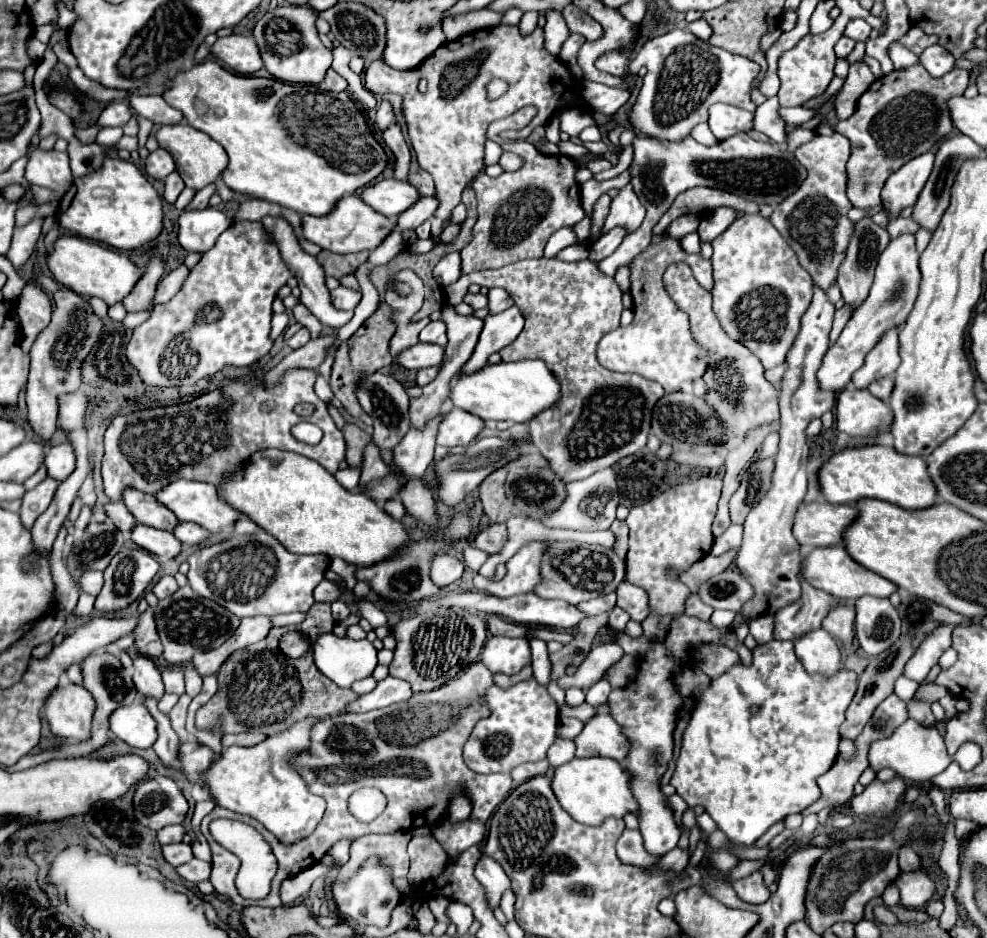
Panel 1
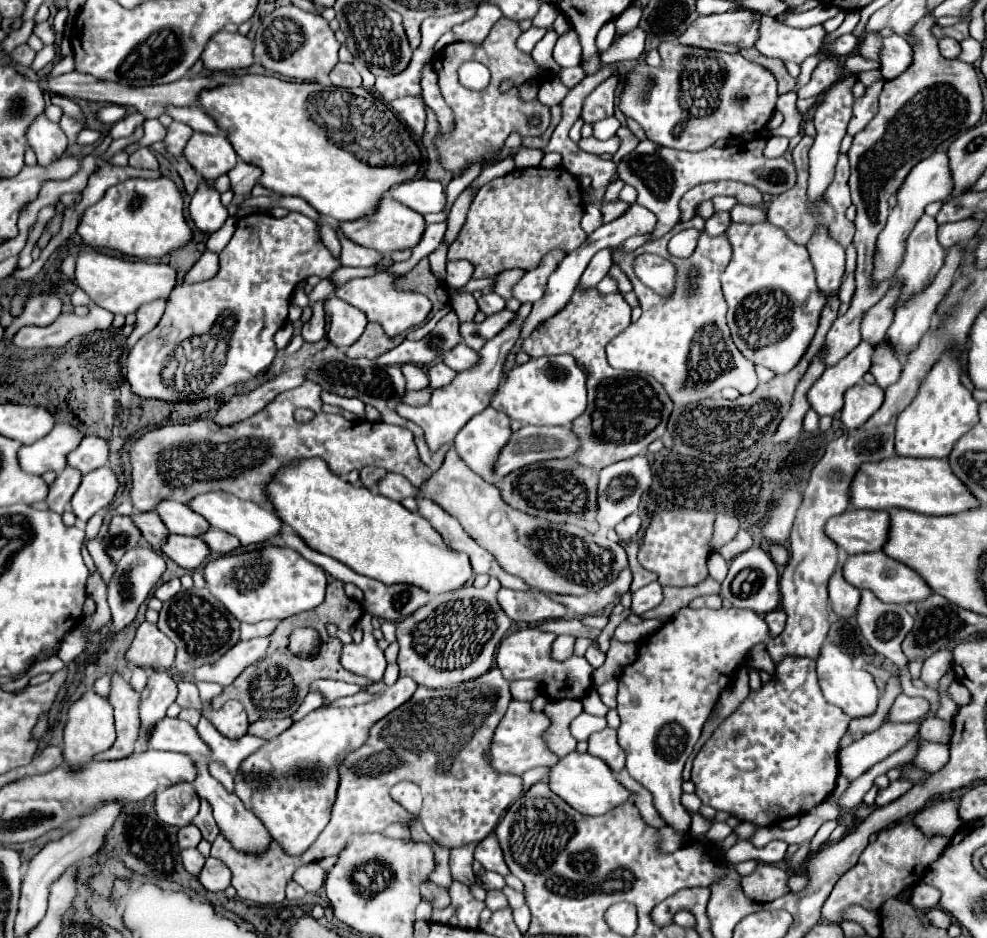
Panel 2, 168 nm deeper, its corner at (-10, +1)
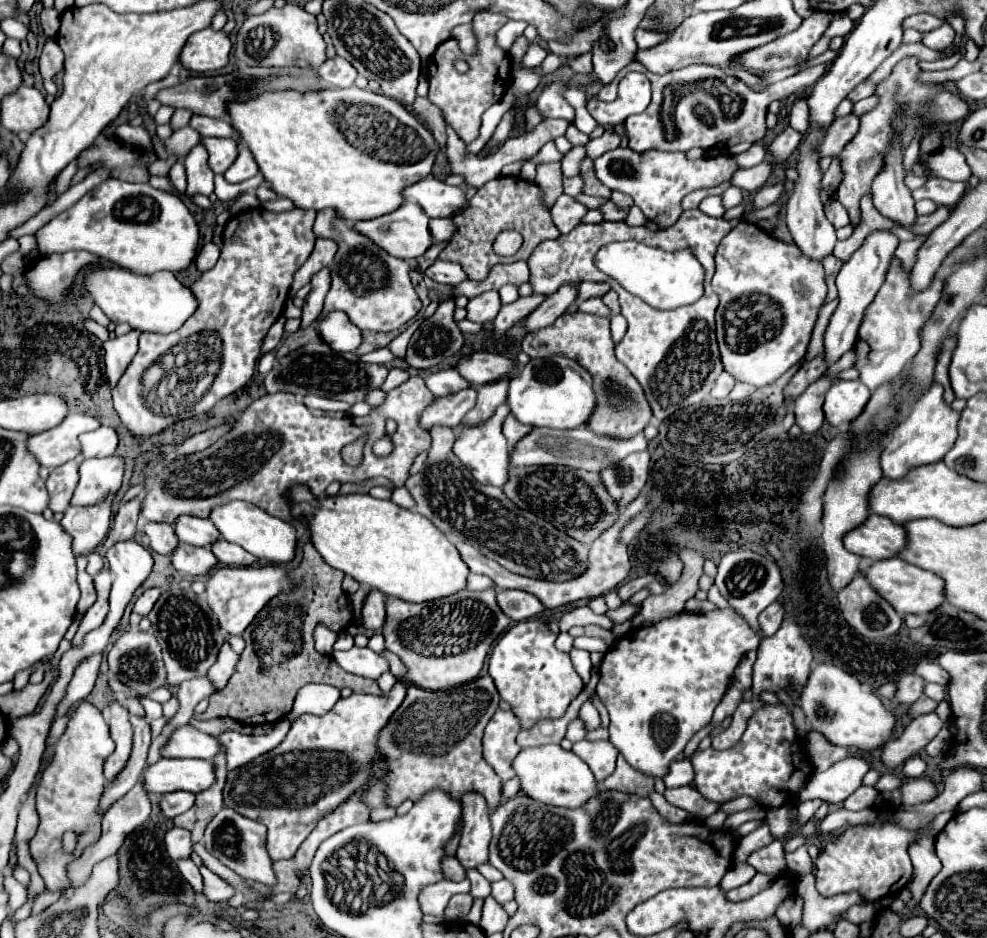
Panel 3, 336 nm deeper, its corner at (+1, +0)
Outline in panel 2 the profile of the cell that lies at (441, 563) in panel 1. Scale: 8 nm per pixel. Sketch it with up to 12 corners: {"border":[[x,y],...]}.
{"border":[[323,459],[267,485],[311,549],[431,595],[473,577],[419,513]]}

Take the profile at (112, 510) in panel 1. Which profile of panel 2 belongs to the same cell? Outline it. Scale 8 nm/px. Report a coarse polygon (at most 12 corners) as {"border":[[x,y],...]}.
{"border":[[157,513],[133,515],[133,521],[159,551],[169,531]]}

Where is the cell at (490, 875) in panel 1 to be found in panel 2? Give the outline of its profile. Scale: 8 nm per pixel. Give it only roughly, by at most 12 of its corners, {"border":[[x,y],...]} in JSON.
{"border":[[497,835],[475,847],[475,859],[499,875],[509,875]]}

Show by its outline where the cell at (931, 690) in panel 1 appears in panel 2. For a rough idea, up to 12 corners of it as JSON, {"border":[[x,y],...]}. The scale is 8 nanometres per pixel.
{"border":[[883,723],[839,751],[839,775],[855,781],[907,745],[915,723]]}

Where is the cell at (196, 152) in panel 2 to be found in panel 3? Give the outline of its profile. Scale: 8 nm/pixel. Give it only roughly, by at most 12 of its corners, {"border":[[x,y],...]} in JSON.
{"border":[[202,138],[208,166],[224,174],[238,156],[232,138]]}

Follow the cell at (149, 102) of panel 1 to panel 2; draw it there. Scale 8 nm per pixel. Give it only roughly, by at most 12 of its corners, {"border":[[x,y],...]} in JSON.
{"border":[[167,107],[167,115],[199,133],[221,133],[201,107]]}

